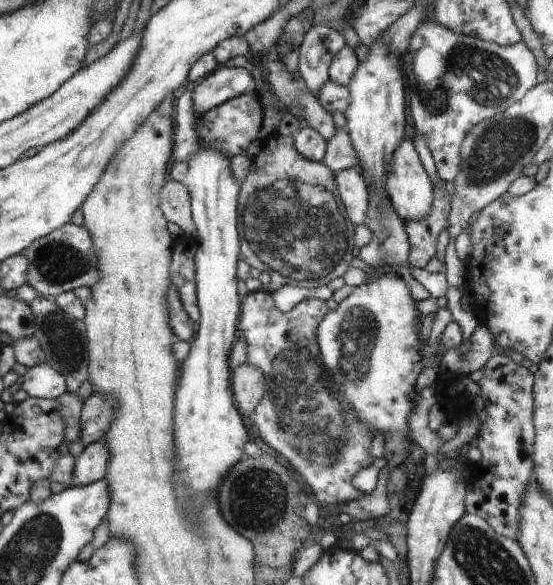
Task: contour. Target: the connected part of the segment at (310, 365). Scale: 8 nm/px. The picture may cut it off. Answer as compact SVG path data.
M258 290L248 293L242 307L239 340L248 344L247 361L262 369L268 377L268 395L262 399L261 406L256 408L252 416L260 436L276 453L290 462L300 476L312 488L316 498L323 503L336 504L361 499L363 496L352 486L352 478L358 470L370 466L370 442L372 429L361 423L357 413L353 411L349 400L346 400L345 390L338 384L333 372L326 368L321 345L318 338L319 326L328 315L326 301L308 299L299 302L288 312L278 310L272 293L268 290Z

